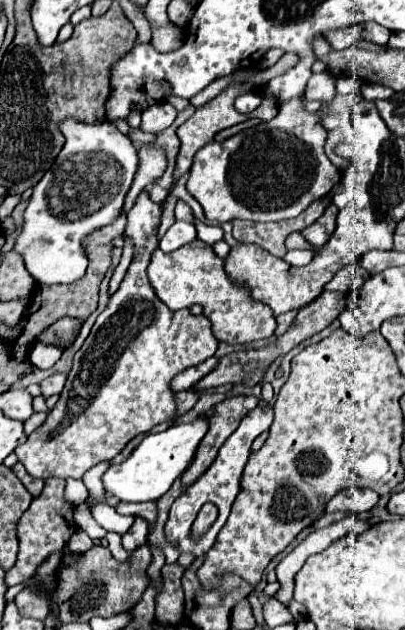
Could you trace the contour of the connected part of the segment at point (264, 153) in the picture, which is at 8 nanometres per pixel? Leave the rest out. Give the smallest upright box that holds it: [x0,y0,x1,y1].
[187,98,341,222]

